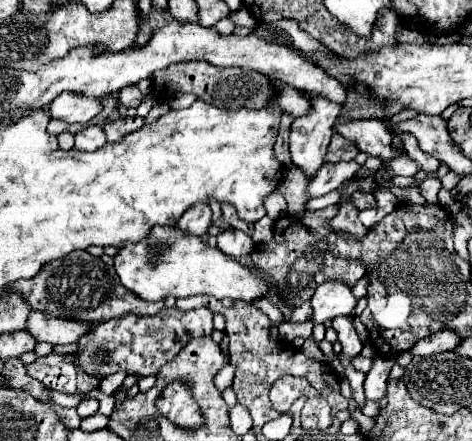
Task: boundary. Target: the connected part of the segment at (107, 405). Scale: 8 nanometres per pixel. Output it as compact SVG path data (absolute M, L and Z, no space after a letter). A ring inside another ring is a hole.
M97 388L81 395L83 398L85 395L93 396L100 402L100 412L102 412L102 414L106 414L106 416L112 414L112 410L114 410L114 396L112 396L112 400L110 400L108 394L104 394L104 392L101 392Z

